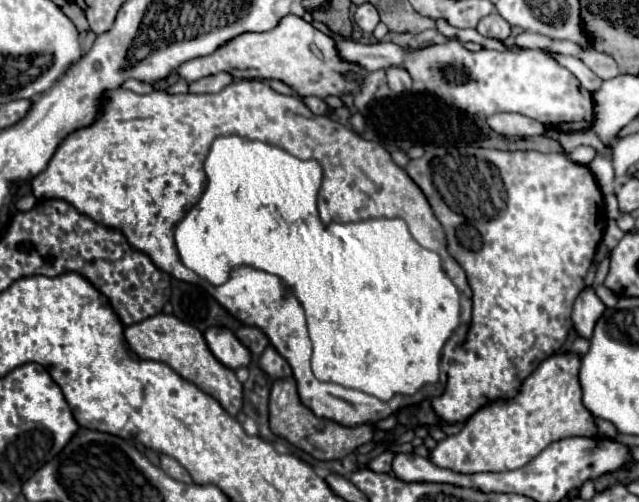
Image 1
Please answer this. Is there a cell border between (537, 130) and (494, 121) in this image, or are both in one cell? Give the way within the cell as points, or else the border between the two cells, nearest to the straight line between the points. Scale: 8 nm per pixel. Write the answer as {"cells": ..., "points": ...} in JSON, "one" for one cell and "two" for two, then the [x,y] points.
{"cells":"one","points":[[516,122]]}

